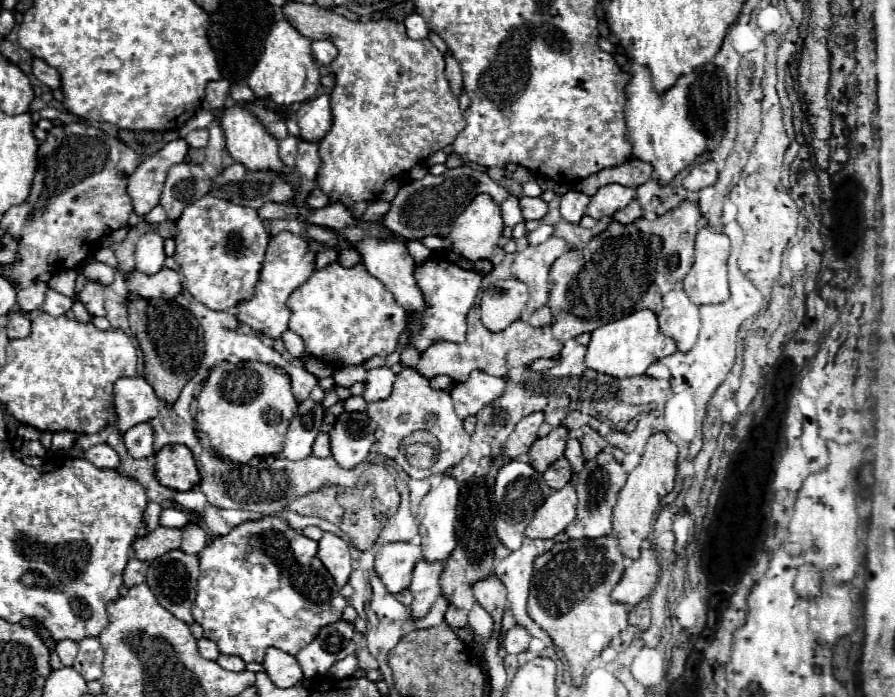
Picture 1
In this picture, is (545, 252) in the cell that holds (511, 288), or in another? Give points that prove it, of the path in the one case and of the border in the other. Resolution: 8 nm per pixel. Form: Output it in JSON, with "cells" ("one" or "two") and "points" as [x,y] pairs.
{"cells":"two","points":[[513,278],[519,279],[520,281],[522,281],[522,283],[525,283],[528,286],[529,299],[525,313]]}

